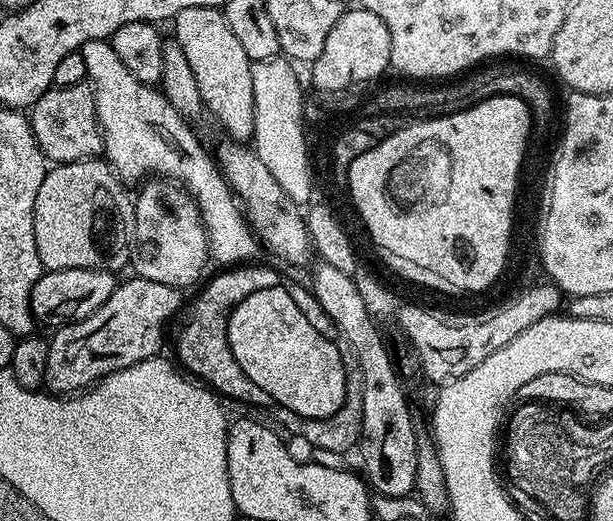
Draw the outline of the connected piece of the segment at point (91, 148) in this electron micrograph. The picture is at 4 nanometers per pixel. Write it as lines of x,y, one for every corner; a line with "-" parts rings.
88,83
62,88
51,86
33,103
28,117
46,161
59,165
75,163
76,160
92,160
102,155
101,128
97,124
93,89

